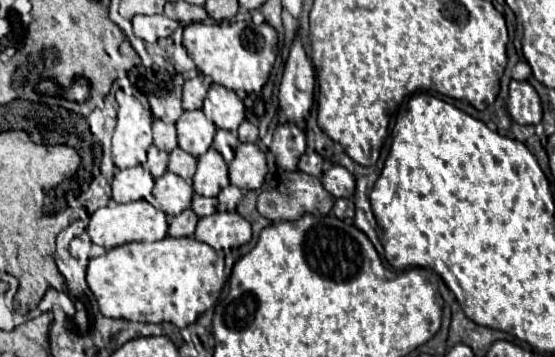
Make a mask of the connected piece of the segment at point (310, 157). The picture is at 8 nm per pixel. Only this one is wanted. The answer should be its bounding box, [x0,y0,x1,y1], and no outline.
[297,150,323,178]

